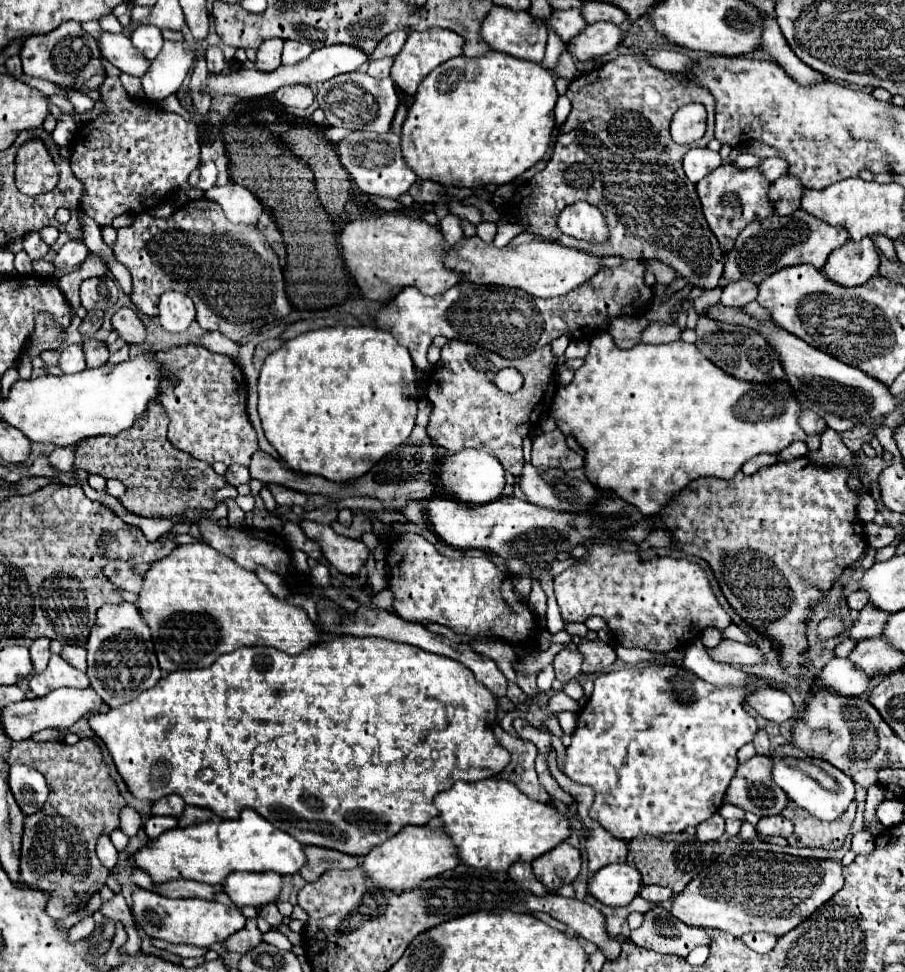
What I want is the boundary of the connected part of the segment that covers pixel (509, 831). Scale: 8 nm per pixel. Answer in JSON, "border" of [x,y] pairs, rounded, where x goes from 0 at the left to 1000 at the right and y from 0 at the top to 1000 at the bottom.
{"border":[[[549,799],[525,803],[525,806],[505,803],[498,812],[481,820],[481,828],[487,834],[487,841],[492,845],[492,855],[496,855],[503,871],[507,873],[509,888],[527,894],[536,892],[540,896],[560,896],[569,886],[587,888],[589,884],[598,882],[600,878],[604,878],[607,873],[611,873],[613,869],[618,869],[629,861],[631,845],[627,838],[622,838],[607,826],[596,826],[591,822],[585,822],[573,814],[569,806]]]}

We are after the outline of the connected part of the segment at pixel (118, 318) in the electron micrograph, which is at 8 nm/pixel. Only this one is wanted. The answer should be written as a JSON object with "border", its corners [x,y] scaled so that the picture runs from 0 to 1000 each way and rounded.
{"border":[[[134,316],[125,326],[125,338],[131,343],[134,349],[138,349],[143,355],[158,355],[160,353],[160,336],[151,322],[143,316]]]}

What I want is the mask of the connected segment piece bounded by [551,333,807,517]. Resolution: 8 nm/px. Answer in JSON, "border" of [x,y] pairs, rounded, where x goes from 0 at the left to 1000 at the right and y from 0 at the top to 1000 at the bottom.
{"border":[[[662,343],[653,349],[653,359],[651,365],[646,369],[646,376],[642,380],[635,382],[633,392],[627,398],[620,398],[611,410],[611,419],[609,419],[609,427],[615,435],[615,441],[622,448],[633,448],[635,454],[646,462],[646,489],[649,493],[662,501],[662,503],[673,503],[680,505],[680,509],[684,509],[688,515],[699,517],[713,532],[724,530],[724,526],[728,526],[748,505],[752,505],[759,497],[764,497],[766,493],[772,491],[792,491],[792,493],[810,493],[812,487],[821,480],[821,476],[839,466],[861,466],[865,464],[874,454],[890,454],[892,448],[885,443],[883,435],[881,435],[881,427],[883,427],[883,415],[881,410],[874,406],[874,398],[870,392],[863,394],[854,394],[854,396],[845,396],[845,398],[836,398],[836,394],[819,394],[817,390],[810,390],[808,386],[801,386],[794,378],[790,378],[783,369],[779,369],[779,365],[775,365],[775,361],[770,361],[768,355],[757,353],[757,351],[746,351],[746,353],[735,353],[735,355],[704,355],[699,359],[684,359],[673,343]]]}

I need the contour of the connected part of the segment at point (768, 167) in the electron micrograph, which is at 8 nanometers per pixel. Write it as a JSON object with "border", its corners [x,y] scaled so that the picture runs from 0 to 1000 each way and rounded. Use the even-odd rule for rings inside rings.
{"border":[[[863,162],[843,164],[843,166],[836,170],[836,174],[845,180],[845,184],[848,184],[850,188],[854,188],[856,184],[861,184],[861,182],[867,178],[867,172],[870,172],[870,168],[867,168]]]}

